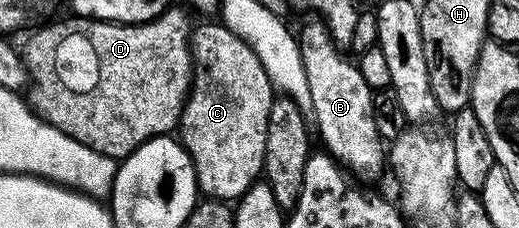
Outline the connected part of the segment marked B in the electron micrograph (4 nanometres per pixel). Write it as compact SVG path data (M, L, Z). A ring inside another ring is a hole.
M319 25L315 39L298 40L301 61L308 75L314 107L313 123L319 126L326 154L359 179L375 179L385 171L385 141L379 135L373 113L372 88L361 77L358 66L346 59L331 39L326 26Z

